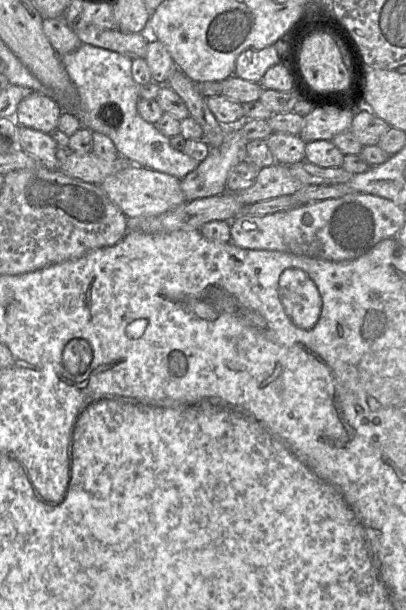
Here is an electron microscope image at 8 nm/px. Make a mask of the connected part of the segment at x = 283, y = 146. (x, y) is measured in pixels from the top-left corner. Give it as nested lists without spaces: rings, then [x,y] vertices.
[[[273,132],[266,143],[276,163],[290,165],[305,160],[306,142],[299,135]]]

